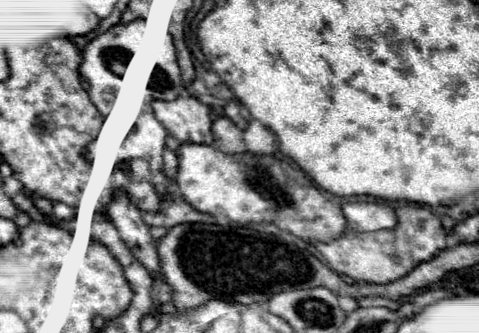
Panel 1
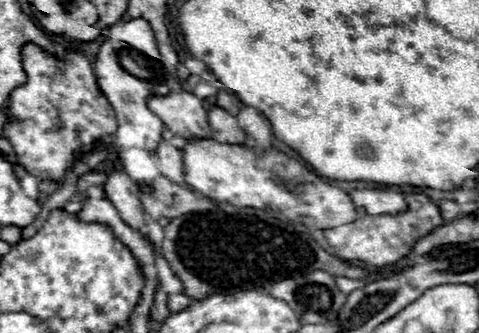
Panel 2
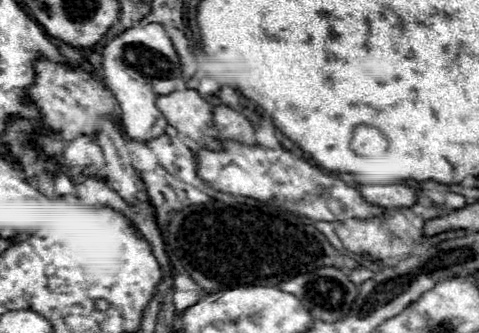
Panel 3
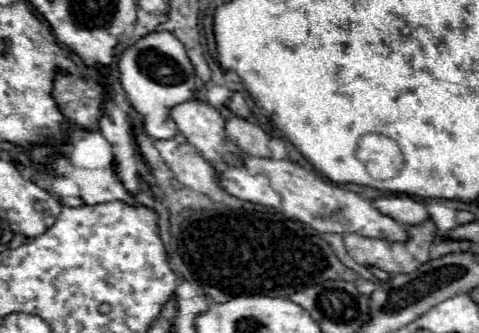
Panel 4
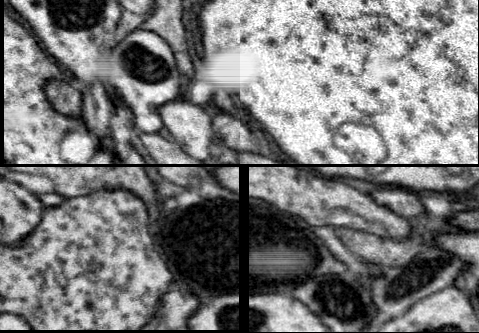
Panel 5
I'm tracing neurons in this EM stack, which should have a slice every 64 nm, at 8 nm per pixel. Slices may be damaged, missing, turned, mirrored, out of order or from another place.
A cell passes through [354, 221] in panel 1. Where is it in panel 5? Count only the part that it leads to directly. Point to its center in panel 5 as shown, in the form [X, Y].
[404, 203]

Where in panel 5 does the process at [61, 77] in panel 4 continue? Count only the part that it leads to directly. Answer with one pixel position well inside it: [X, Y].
[65, 98]

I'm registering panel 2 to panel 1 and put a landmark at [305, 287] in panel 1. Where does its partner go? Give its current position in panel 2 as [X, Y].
[300, 270]

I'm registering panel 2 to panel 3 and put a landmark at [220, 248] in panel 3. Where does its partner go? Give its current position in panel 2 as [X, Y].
[215, 255]

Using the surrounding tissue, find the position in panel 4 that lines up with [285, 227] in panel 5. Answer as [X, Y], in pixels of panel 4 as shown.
[293, 234]

